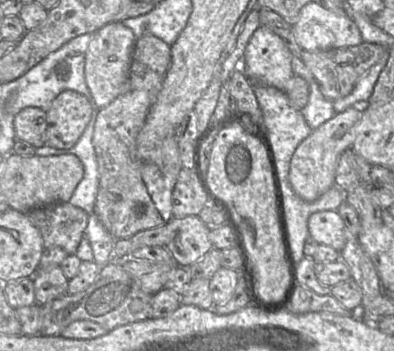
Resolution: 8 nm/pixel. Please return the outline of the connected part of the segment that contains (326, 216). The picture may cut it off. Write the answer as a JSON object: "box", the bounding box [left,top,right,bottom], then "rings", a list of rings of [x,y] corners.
{"box":[308,210,350,251],"rings":[[[336,210],[318,211],[308,220],[309,238],[319,245],[326,245],[341,251],[350,236],[345,224]]]}

